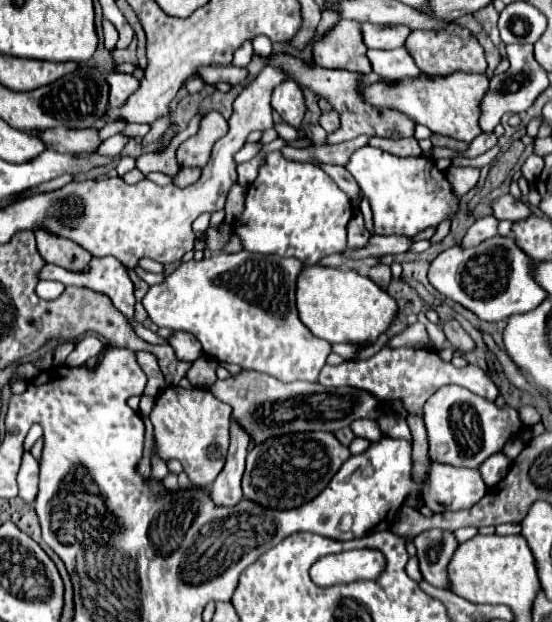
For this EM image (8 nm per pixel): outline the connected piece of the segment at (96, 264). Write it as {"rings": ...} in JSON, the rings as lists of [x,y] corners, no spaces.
{"rings":[[[94,256],[82,272],[72,272],[72,270],[66,270],[66,268],[62,268],[62,266],[56,266],[56,264],[46,264],[46,266],[40,270],[40,280],[56,280],[56,282],[62,282],[62,284],[66,284],[66,286],[84,286],[84,288],[102,292],[102,294],[106,294],[106,296],[114,302],[114,306],[128,318],[134,327],[134,331],[140,338],[154,345],[168,344],[167,339],[161,338],[134,320],[134,284],[132,284],[132,280],[128,278],[126,268],[124,268],[124,266],[120,264],[120,260],[116,260],[114,256],[100,256],[100,258]]]}

